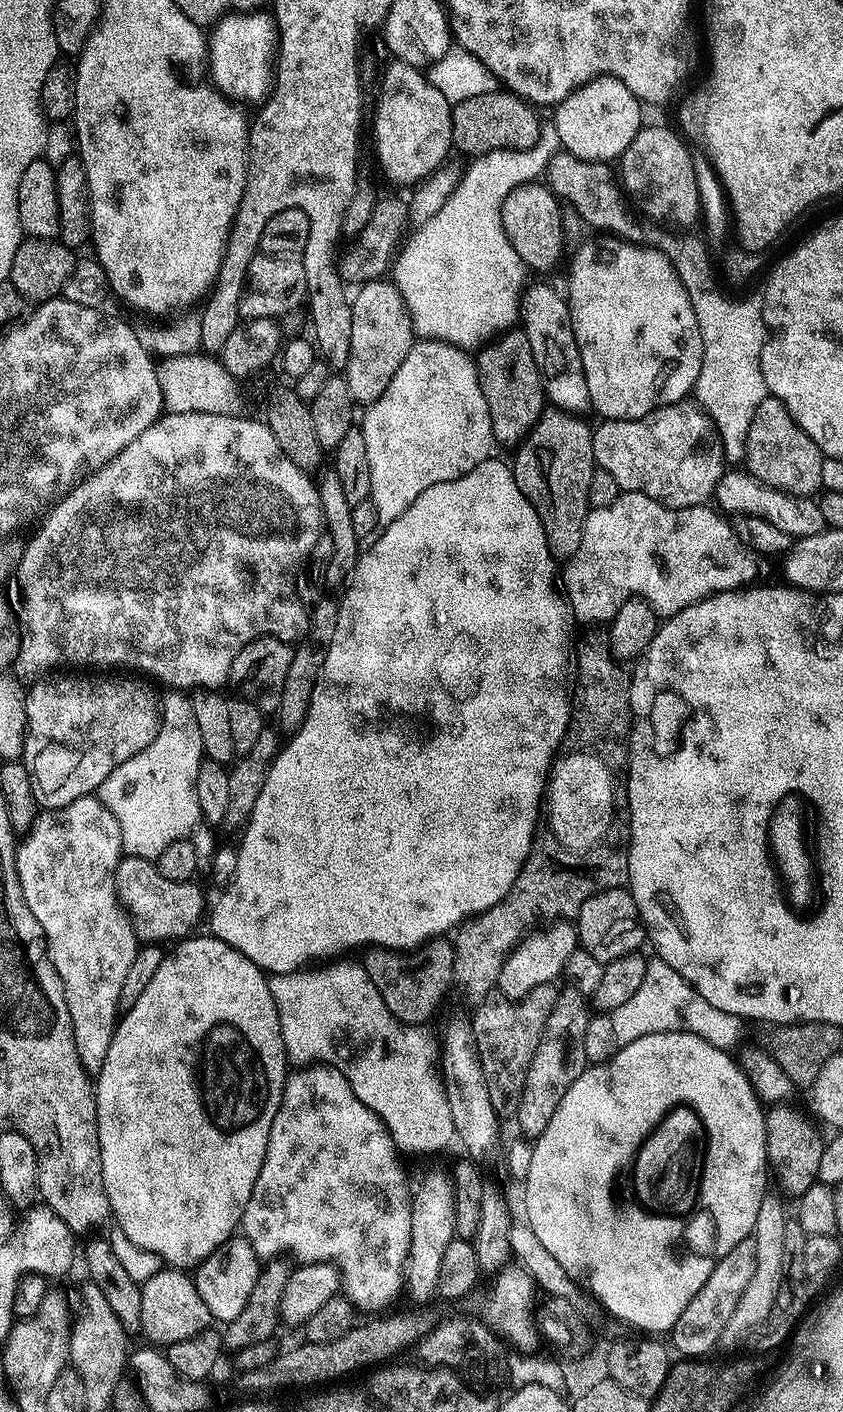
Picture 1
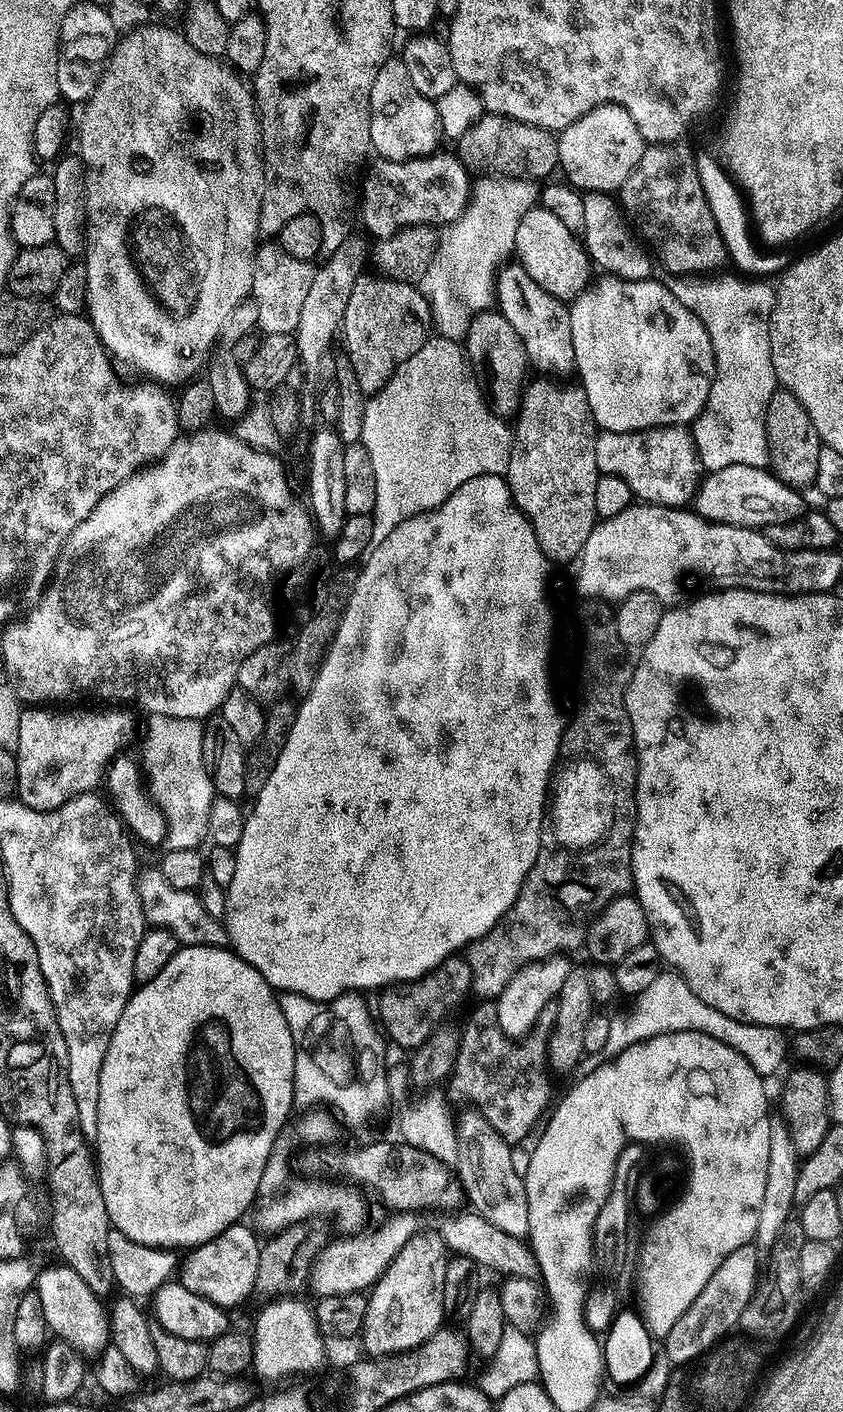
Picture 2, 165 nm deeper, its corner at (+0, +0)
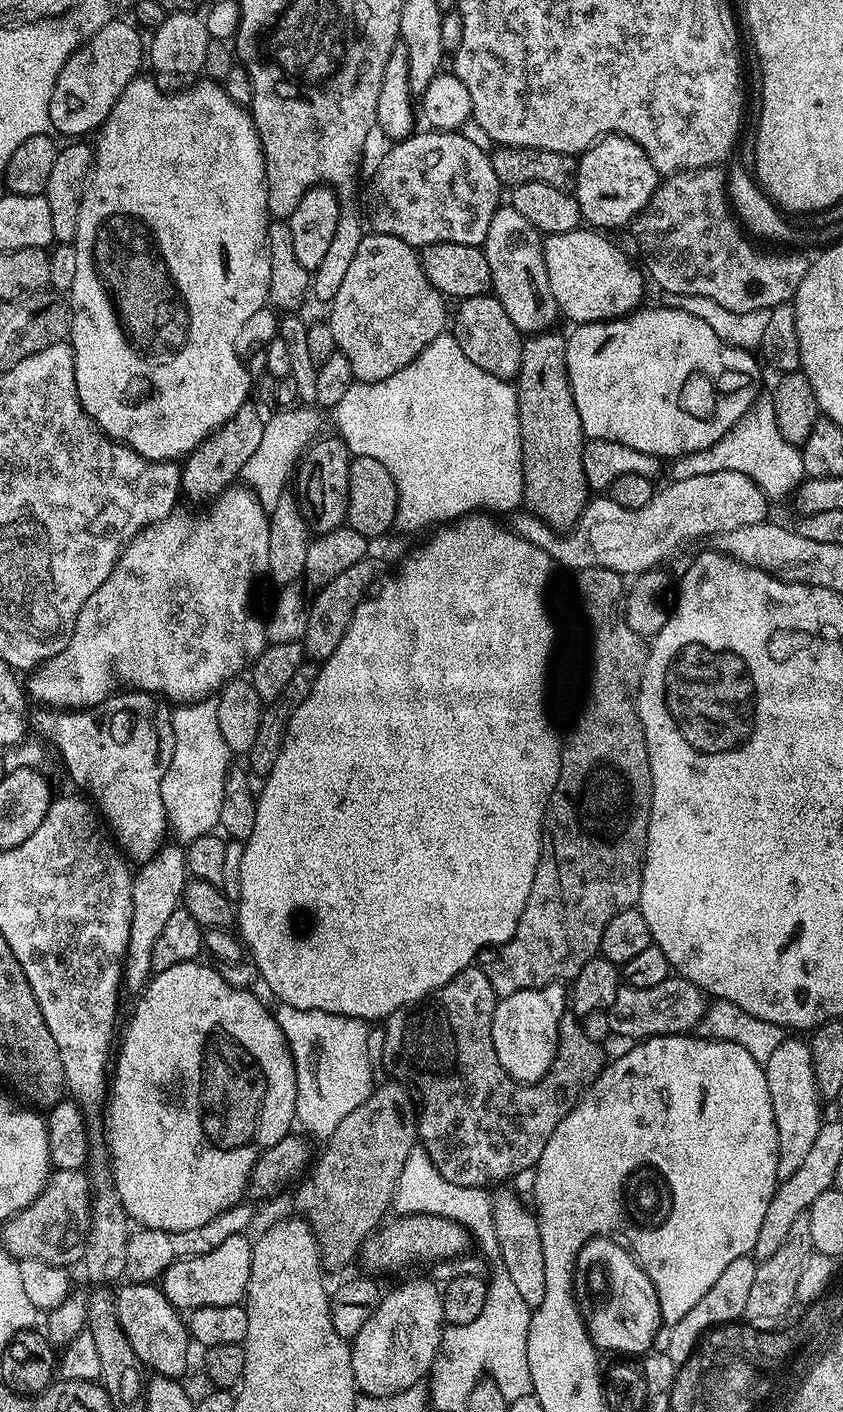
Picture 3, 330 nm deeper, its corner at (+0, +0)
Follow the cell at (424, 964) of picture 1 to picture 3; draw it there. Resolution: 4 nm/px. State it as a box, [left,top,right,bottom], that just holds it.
[380,972,606,1188]

